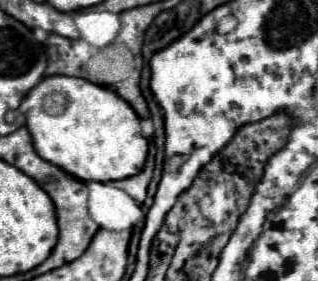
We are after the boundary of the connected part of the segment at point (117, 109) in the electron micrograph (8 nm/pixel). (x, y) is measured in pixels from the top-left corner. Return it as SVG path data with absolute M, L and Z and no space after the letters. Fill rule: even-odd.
M46 76L30 90L18 110L26 116L26 128L30 130L36 154L82 182L124 180L144 168L148 140L140 132L140 118L132 106L110 88L84 78ZM52 94L62 96L62 106L48 102ZM52 110L60 110L60 114Z

